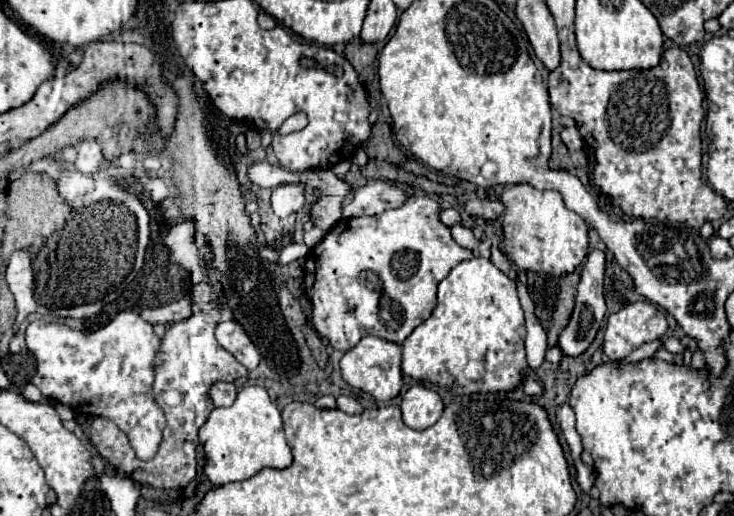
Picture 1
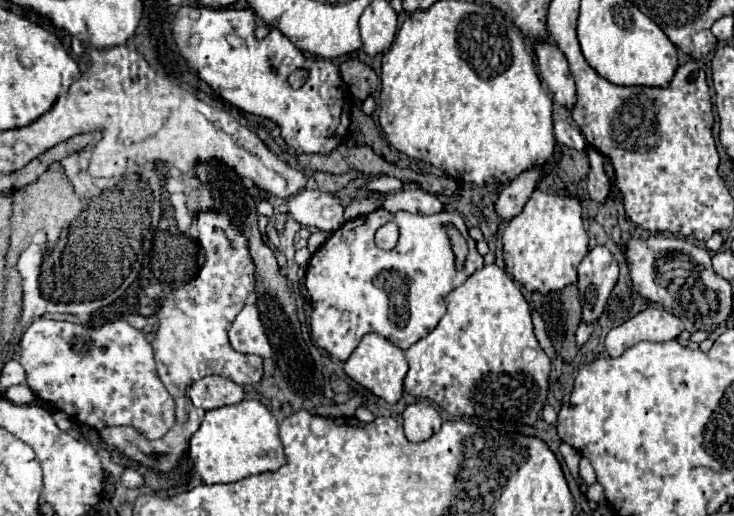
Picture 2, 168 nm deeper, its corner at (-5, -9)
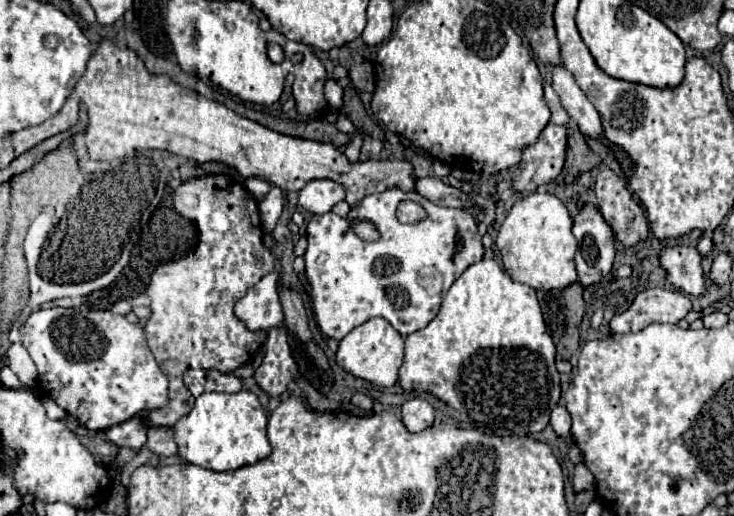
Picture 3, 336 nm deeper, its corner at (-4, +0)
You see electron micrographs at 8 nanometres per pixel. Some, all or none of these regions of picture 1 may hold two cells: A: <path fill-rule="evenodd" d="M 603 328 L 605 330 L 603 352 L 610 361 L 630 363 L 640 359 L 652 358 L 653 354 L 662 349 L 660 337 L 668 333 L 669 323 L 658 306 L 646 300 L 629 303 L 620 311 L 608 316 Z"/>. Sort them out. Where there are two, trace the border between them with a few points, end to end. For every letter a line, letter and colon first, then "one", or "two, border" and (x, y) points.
A: two, border (659, 338), (637, 346), (624, 360)

